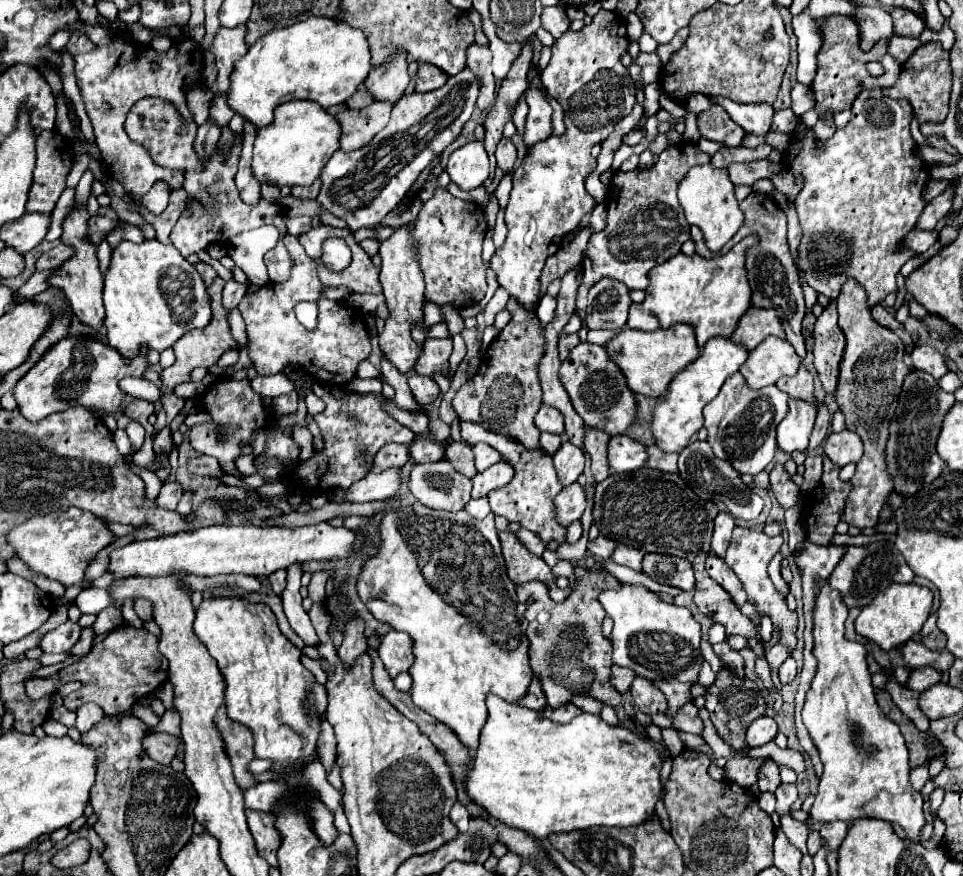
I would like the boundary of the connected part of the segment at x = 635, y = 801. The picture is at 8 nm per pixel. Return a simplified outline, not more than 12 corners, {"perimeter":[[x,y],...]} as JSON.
{"perimeter":[[488,697],[468,795],[550,833],[642,825],[658,751]]}

